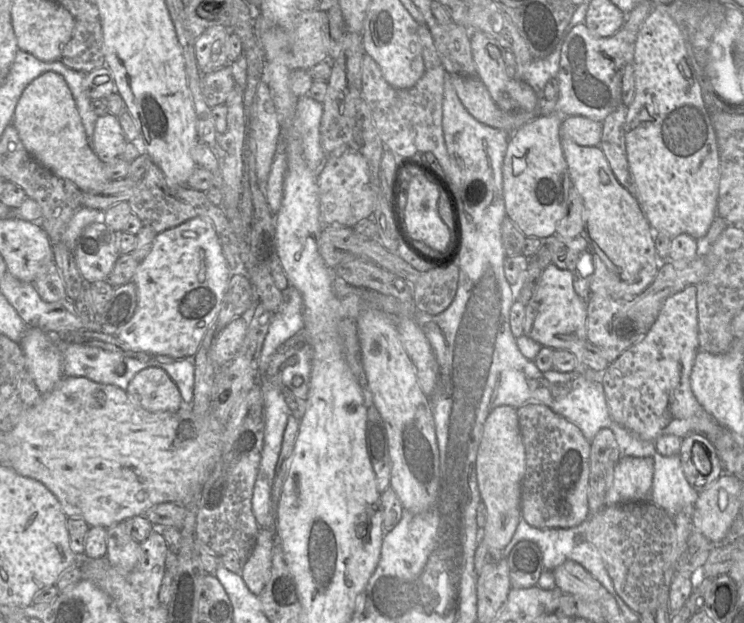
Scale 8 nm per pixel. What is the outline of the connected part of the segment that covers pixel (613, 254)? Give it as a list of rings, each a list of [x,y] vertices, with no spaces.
[[[561,138],[572,186],[584,205],[582,235],[589,244],[594,273],[590,294],[613,299],[633,298],[642,294],[654,281],[660,267],[654,230],[647,221],[637,199],[616,179],[599,146],[580,146]]]

